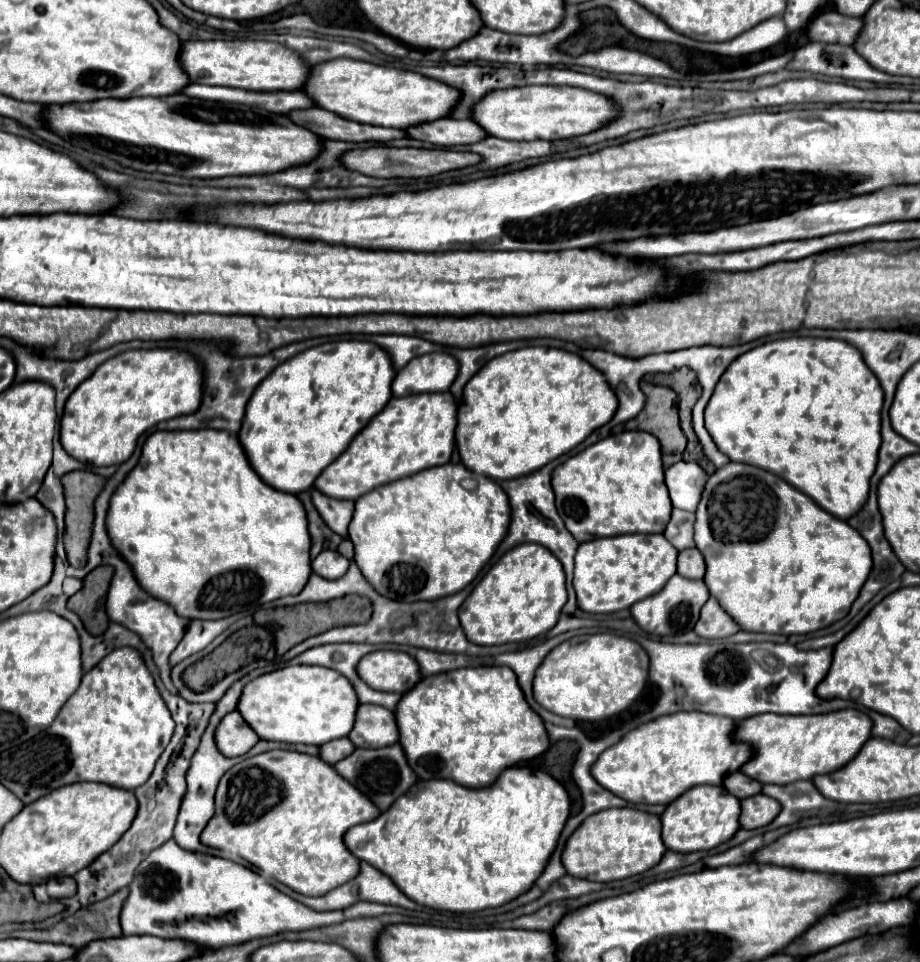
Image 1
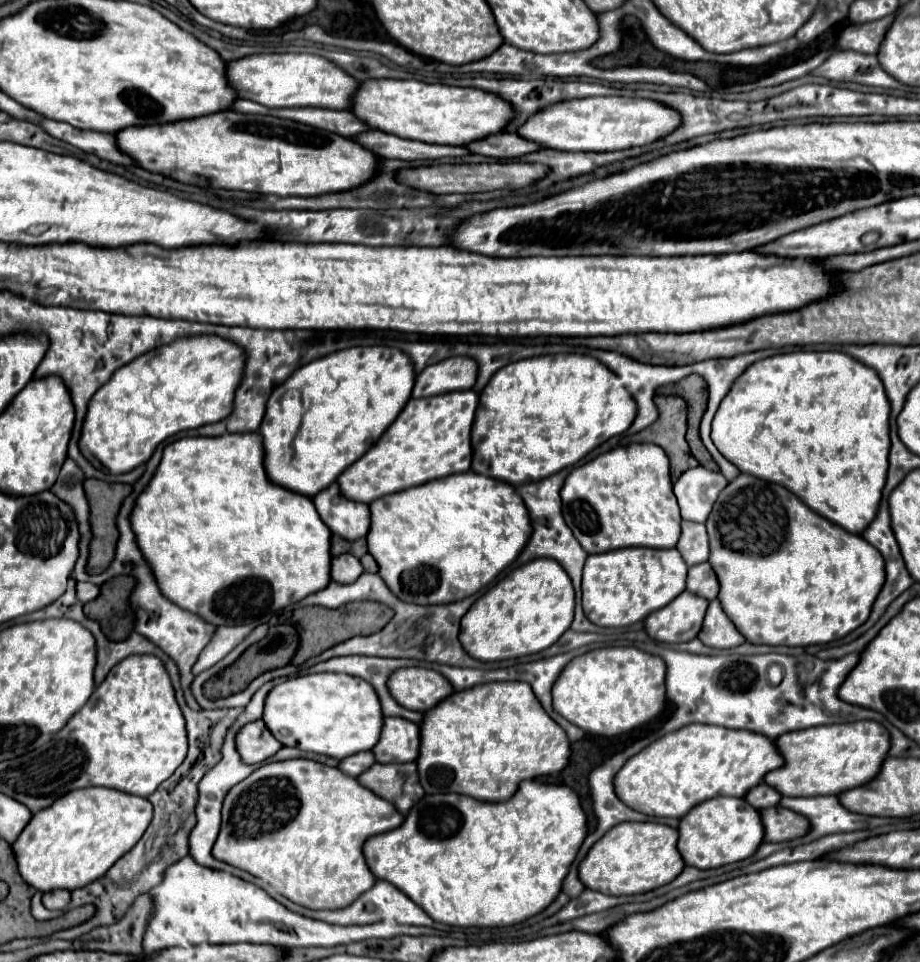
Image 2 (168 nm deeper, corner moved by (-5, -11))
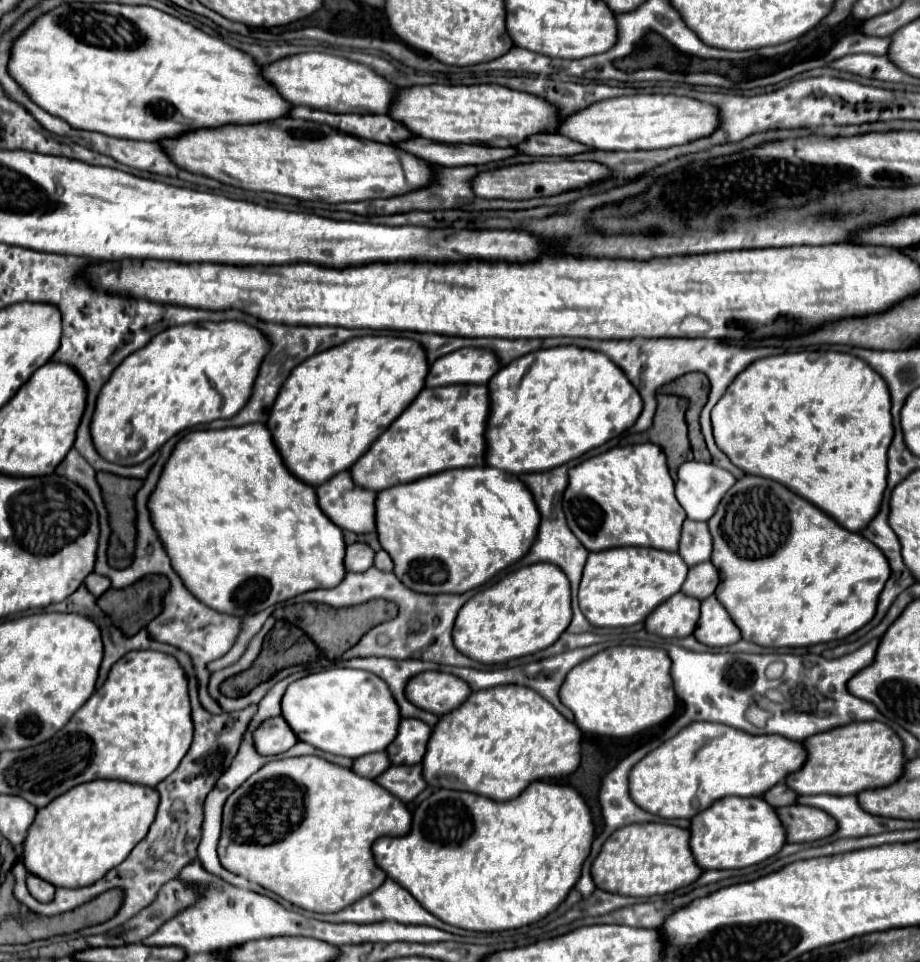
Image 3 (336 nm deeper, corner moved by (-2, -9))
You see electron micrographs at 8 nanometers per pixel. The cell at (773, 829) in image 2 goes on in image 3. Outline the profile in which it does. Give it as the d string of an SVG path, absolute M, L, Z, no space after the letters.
M790 805L778 809L786 829L790 829L790 843L810 843L830 837L838 831L838 823L826 811L808 805Z

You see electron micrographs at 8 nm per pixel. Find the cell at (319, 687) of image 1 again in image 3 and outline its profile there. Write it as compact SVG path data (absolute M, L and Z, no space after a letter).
M338 666L306 675L306 677L294 681L282 697L282 717L286 717L286 721L292 725L294 733L300 737L300 741L306 741L332 755L342 755L342 757L350 757L350 759L356 759L356 757L362 757L368 753L376 753L376 751L384 751L396 739L398 725L402 719L396 699L392 697L388 685L380 677L376 677L370 671Z

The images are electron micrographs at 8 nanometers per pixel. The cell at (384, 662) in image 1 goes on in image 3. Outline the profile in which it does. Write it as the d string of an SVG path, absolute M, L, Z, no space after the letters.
M440 671L420 673L406 685L406 695L410 701L434 715L446 715L452 709L460 707L470 693L472 689L466 681Z

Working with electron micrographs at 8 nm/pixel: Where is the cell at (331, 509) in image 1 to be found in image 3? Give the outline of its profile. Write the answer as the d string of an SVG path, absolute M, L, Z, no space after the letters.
M350 471L334 475L318 489L320 509L342 529L370 533L376 529L376 493L354 485Z

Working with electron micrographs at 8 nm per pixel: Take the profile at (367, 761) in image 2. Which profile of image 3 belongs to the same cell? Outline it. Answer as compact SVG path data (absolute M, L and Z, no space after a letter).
M370 753L370 757L354 759L352 771L362 777L374 779L374 777L380 777L388 767L390 767L390 759L386 753Z

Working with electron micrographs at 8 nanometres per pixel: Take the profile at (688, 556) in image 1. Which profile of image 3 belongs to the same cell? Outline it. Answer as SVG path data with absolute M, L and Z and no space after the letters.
M706 561L702 565L694 565L688 571L688 577L686 577L684 585L682 585L682 593L702 601L702 599L710 597L716 591L718 583L720 583L718 571L714 569L714 565L710 561Z

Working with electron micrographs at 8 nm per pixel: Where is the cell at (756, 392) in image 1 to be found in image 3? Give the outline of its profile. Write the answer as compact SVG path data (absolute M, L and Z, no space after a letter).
M798 351L798 353L782 353L782 355L758 359L752 365L748 365L730 383L730 387L726 389L722 399L714 405L712 427L714 427L716 445L728 455L728 459L736 467L740 467L748 475L774 479L774 481L790 487L790 491L798 493L800 497L804 497L806 501L810 501L812 505L816 505L818 509L822 509L824 513L834 517L844 529L862 531L876 517L882 497L884 497L884 489L886 489L886 475L888 475L886 453L888 453L888 447L894 437L894 427L892 427L892 413L890 413L890 393L886 389L886 383L882 381L882 377L878 377L878 373L874 373L874 369L870 369L870 365L866 365L866 361L862 361L850 353L838 353L838 351Z

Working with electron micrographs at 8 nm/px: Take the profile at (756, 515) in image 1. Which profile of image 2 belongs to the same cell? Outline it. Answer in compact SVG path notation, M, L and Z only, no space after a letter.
M741 473L739 477L735 477L723 491L721 495L717 497L715 505L713 505L713 511L707 519L707 535L709 535L709 549L711 549L711 555L709 555L709 563L713 567L713 571L717 573L717 579L719 579L719 601L721 601L721 607L723 611L729 615L729 619L733 619L735 627L741 631L741 635L745 635L745 639L749 643L757 643L757 645L787 645L787 647L807 647L807 645L825 645L825 643L831 643L833 639L841 639L845 637L847 633L851 633L853 629L857 629L859 625L863 625L869 617L869 611L871 611L871 605L875 601L875 597L879 595L881 587L883 587L883 581L885 581L885 563L881 559L881 553L865 543L865 539L861 535L853 535L853 533L847 533L845 529L837 527L835 523L827 521L825 517L817 515L815 511L811 511L805 503L801 503L801 499L797 499L789 489L777 485L777 483L769 483L769 481L761 481L753 475L745 475Z

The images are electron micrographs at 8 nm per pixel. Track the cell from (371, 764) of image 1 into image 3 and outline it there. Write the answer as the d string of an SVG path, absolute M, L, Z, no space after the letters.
M422 764L391 765L376 779L376 783L380 783L404 803L410 803L420 791L426 789L426 781L422 777Z

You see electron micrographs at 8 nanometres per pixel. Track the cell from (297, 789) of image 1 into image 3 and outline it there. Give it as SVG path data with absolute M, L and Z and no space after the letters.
M288 757L266 763L248 777L226 801L218 857L224 869L276 893L296 907L316 913L336 913L366 897L386 881L374 863L372 843L382 835L406 835L412 825L408 807L376 781L356 775L322 757Z

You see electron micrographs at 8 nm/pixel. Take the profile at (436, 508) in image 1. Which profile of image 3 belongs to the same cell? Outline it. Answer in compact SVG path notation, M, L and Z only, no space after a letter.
M494 467L450 469L414 483L394 485L378 493L376 531L380 545L394 561L394 573L406 587L418 593L464 593L490 581L498 571L524 557L538 535L540 513L530 489L506 471Z

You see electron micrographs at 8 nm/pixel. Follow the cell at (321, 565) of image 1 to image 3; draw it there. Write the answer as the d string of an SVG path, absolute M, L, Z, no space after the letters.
M364 543L348 545L348 549L346 549L346 569L354 571L354 573L366 571L366 569L372 567L374 555L376 553L368 545L364 545Z

